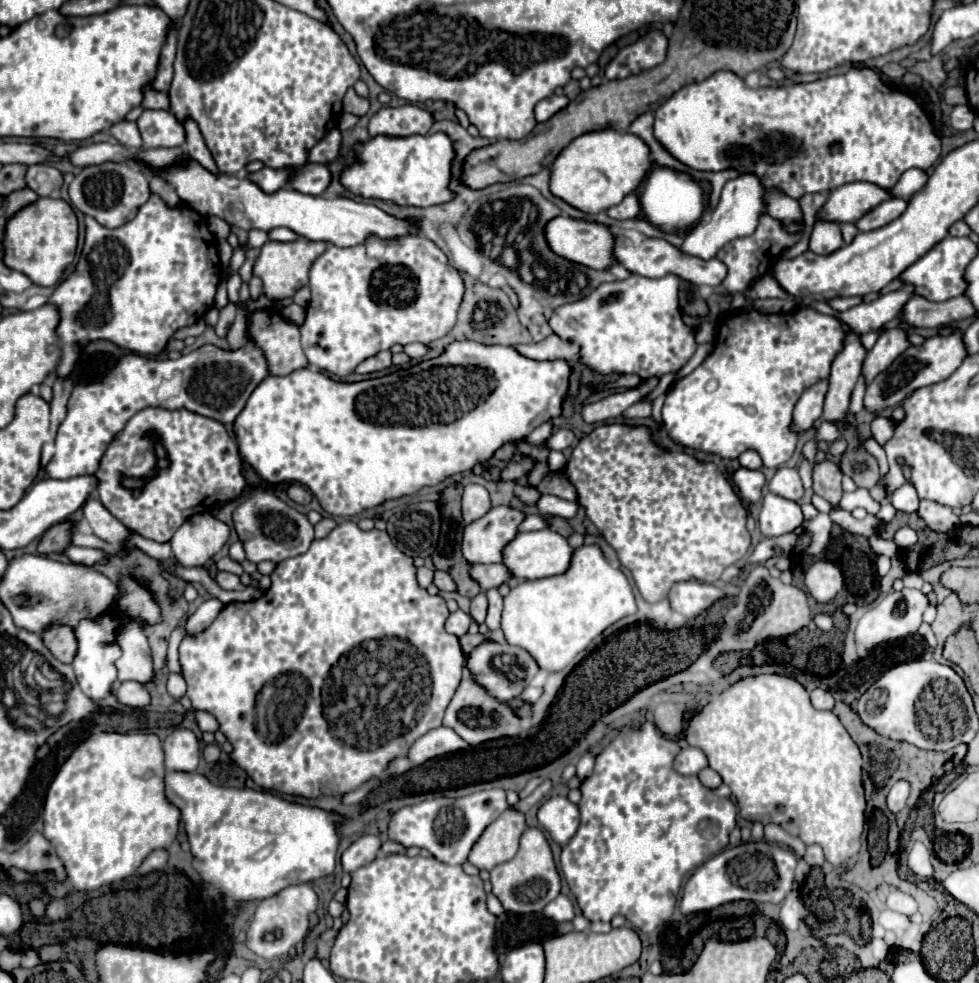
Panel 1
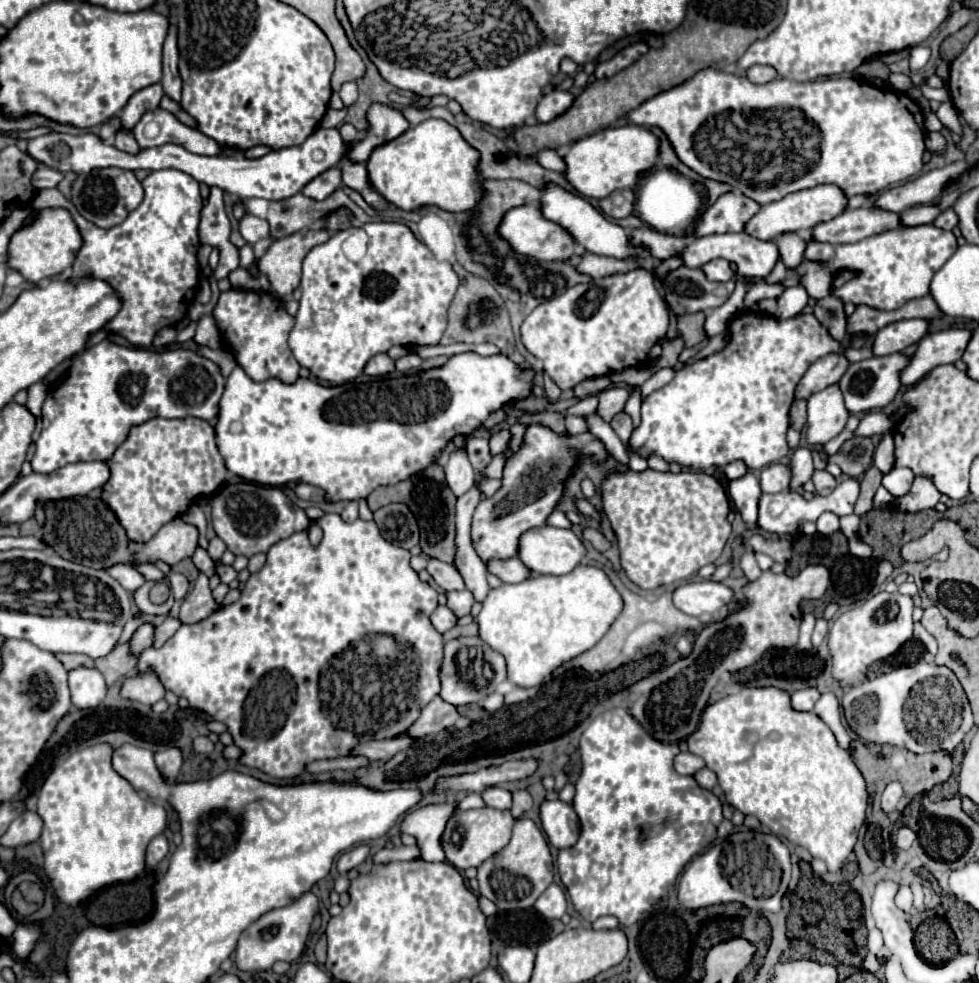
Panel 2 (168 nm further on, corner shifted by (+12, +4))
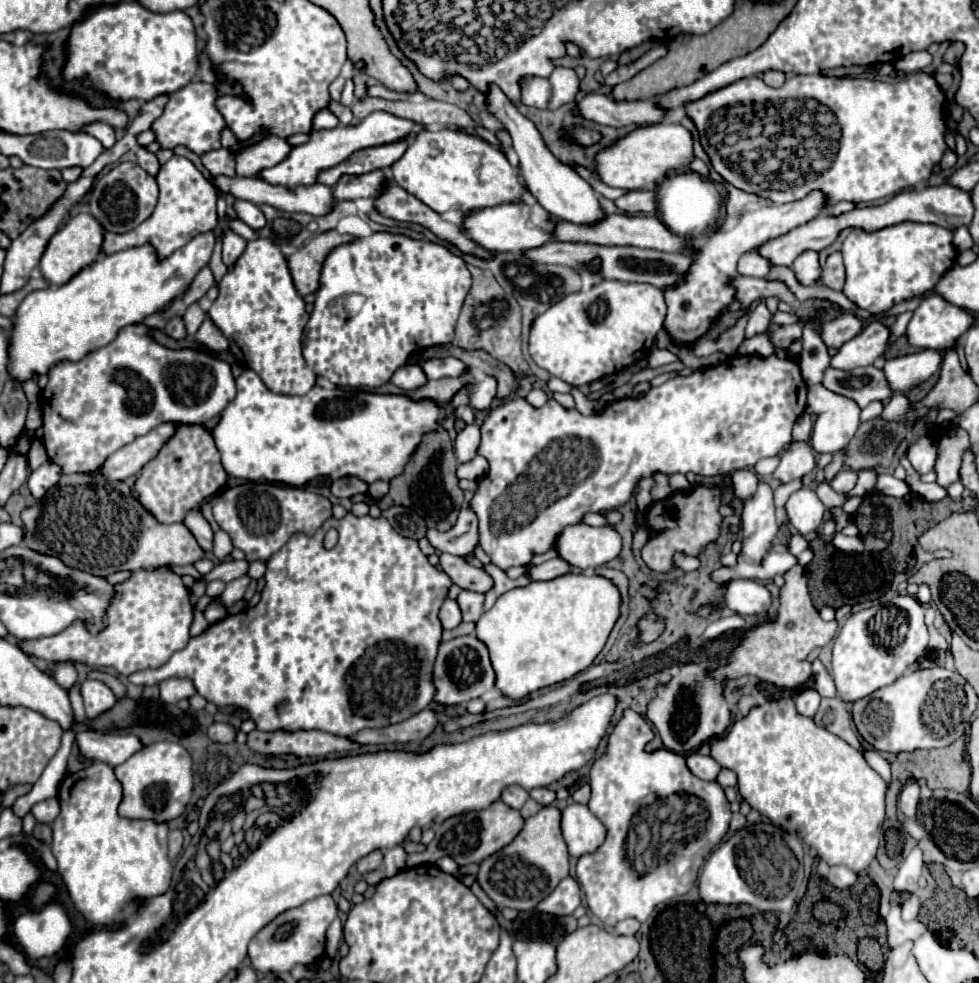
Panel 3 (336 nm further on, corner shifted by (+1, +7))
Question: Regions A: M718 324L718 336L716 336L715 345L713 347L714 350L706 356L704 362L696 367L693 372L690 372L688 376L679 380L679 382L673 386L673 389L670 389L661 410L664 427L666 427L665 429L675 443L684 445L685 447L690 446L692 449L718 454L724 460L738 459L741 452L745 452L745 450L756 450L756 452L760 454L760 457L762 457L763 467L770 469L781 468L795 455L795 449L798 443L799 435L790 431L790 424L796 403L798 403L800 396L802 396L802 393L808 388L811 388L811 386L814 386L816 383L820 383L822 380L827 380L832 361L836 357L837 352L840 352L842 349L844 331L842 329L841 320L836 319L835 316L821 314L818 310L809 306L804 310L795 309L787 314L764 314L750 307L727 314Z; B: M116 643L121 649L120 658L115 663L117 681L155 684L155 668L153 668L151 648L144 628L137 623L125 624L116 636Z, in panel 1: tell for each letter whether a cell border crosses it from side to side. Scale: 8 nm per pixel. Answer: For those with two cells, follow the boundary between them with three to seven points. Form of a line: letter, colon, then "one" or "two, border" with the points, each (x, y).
A: one
B: one

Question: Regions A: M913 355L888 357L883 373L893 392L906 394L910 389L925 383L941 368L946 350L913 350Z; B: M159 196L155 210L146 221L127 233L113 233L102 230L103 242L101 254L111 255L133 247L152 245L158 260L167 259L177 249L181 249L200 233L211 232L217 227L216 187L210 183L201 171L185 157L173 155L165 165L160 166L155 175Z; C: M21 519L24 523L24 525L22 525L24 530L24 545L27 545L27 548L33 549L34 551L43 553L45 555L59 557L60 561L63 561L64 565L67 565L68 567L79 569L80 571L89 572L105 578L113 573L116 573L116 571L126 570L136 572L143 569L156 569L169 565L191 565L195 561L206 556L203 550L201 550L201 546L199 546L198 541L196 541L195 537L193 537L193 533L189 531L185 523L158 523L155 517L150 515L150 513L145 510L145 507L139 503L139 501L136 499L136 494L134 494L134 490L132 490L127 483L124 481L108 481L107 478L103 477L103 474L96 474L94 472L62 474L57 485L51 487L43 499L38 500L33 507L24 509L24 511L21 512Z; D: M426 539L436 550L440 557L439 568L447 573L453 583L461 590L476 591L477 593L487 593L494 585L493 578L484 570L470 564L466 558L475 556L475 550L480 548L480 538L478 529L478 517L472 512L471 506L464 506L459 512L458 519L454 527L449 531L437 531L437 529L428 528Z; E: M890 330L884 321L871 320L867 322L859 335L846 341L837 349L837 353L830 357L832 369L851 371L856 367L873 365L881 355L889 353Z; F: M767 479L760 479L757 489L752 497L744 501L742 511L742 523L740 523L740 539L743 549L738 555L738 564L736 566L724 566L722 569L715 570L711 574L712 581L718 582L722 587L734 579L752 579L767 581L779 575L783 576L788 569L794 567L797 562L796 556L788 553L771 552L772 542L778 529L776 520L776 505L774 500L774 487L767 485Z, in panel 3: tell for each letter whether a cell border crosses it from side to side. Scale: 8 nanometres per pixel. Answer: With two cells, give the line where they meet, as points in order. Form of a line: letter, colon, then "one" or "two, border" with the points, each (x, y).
A: one
B: one
C: one
D: two, border (438, 553), (440, 551), (449, 552), (465, 558)
E: one
F: one

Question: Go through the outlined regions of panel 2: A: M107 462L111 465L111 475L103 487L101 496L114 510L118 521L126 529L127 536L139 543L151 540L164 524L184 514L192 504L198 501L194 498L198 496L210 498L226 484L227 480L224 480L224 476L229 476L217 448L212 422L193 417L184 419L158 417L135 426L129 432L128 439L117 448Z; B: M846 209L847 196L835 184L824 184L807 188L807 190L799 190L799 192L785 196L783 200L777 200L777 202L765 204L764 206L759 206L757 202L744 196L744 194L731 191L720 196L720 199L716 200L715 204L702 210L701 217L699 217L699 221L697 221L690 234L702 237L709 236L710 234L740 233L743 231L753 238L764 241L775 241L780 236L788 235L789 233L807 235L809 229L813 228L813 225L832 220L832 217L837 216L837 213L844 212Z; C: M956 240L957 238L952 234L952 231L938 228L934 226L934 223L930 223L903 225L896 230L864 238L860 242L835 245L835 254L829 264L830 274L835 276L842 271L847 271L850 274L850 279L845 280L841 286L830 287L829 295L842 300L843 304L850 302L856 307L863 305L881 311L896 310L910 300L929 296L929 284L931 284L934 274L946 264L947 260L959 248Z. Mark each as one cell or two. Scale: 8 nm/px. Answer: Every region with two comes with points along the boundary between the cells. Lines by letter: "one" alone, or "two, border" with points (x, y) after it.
A: one
B: two, border (760, 206), (743, 224), (743, 230)
C: one

